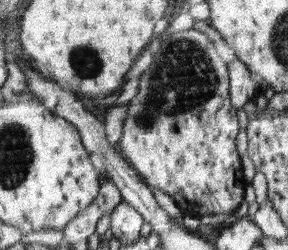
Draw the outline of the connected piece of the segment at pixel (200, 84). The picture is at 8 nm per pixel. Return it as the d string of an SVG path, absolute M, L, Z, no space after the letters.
M188 29L169 35L168 40L162 44L156 60L152 62L152 66L142 76L142 84L140 84L140 90L136 94L138 96L134 100L130 100L128 118L125 120L124 132L117 147L139 172L139 175L149 184L148 186L168 194L177 203L182 213L197 219L206 216L206 214L234 213L244 200L244 192L246 192L244 188L247 185L246 181L244 181L244 170L242 170L242 157L240 157L240 152L236 148L236 136L238 136L241 124L237 115L238 108L232 106L232 100L230 100L228 66L220 58L220 54L218 54L214 42L208 38L208 34L204 34L200 30Z

